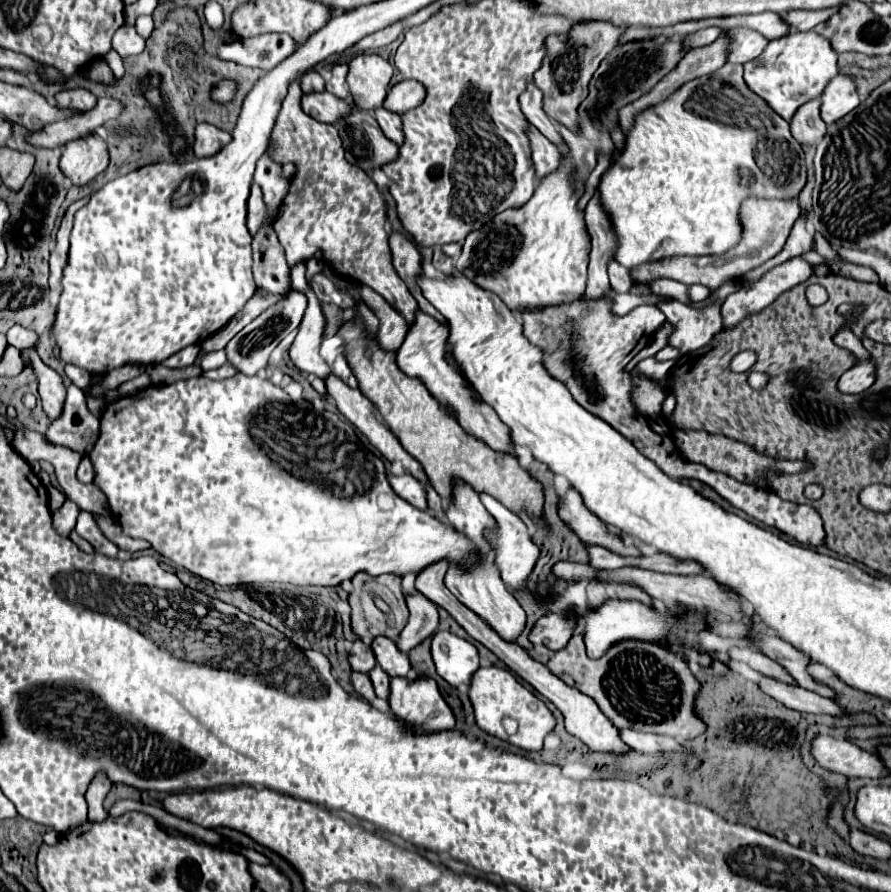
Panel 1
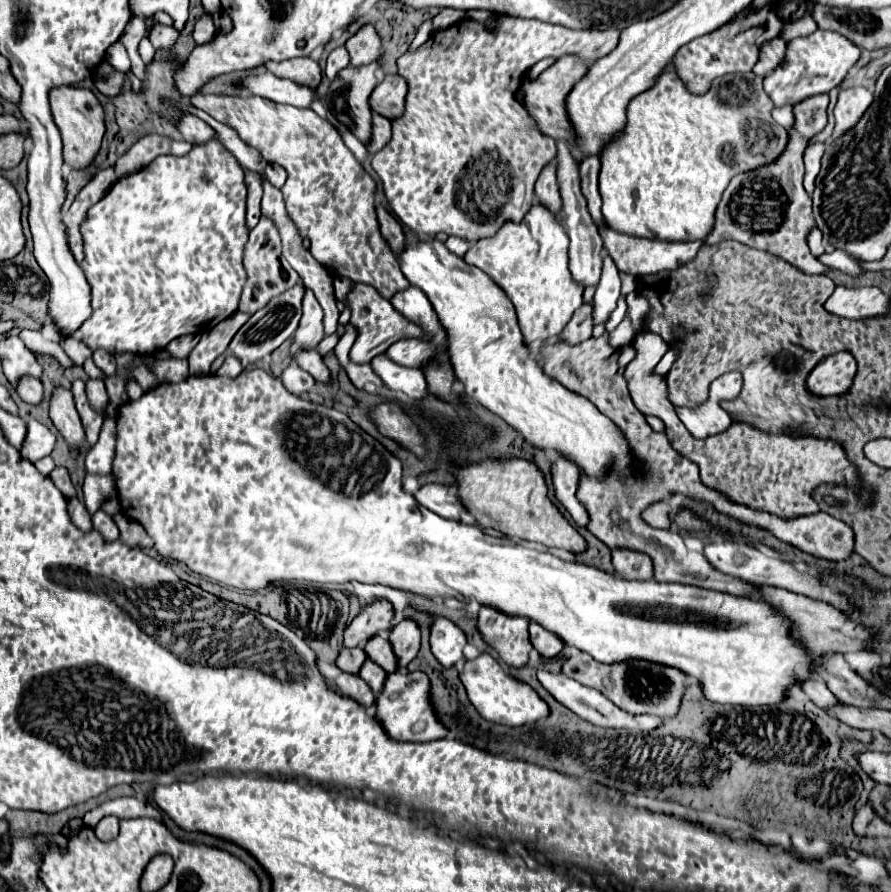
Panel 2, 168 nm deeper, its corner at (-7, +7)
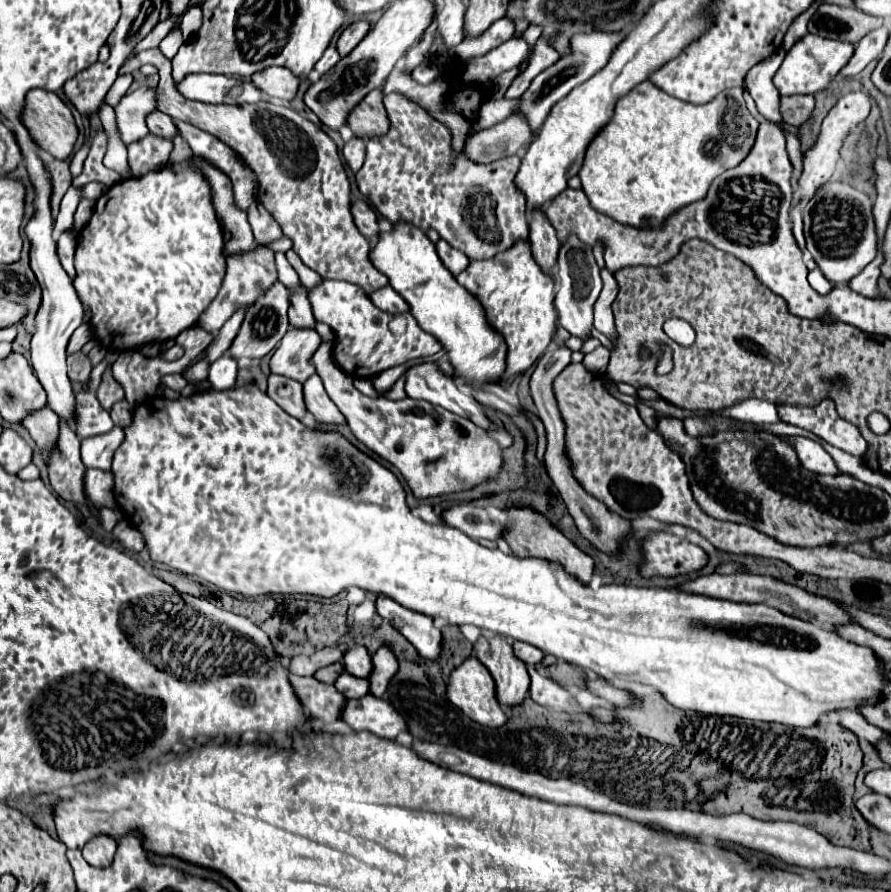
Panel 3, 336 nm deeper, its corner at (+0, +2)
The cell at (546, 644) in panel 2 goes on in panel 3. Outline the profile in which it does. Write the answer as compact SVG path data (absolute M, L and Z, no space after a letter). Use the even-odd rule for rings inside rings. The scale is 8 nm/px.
M512 641L512 649L514 649L514 655L516 655L520 661L524 661L526 665L536 665L536 663L540 663L540 659L544 657L544 655L540 653L540 649L536 649L536 647L532 647L532 645L526 645L526 643L522 643L522 641Z

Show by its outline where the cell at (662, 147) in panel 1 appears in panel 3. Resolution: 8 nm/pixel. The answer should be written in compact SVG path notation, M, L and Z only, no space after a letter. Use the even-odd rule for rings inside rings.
M644 81L614 105L614 115L590 141L578 177L582 191L592 207L616 221L634 227L658 227L662 221L684 205L706 197L710 183L730 167L736 167L754 145L758 121L750 115L742 97L744 89L726 89L704 105L686 103L666 95L662 89Z

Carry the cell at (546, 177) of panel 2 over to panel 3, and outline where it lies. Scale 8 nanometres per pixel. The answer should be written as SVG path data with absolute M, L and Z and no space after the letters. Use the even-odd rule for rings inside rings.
M544 211L530 213L530 237L528 239L530 239L530 249L532 249L534 261L540 265L542 273L552 277L560 243L556 239L554 227L546 221Z

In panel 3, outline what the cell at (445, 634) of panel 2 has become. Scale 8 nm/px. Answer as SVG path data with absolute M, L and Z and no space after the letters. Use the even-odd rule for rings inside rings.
M378 595L376 613L396 631L400 631L422 657L438 657L438 649L442 647L442 635L430 617L406 609L386 595Z

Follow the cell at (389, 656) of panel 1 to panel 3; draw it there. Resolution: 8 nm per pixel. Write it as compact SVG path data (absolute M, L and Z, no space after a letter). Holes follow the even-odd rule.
M352 645L346 653L344 653L344 671L354 675L354 677L368 677L372 669L372 661L370 655L366 651L366 647L362 645Z

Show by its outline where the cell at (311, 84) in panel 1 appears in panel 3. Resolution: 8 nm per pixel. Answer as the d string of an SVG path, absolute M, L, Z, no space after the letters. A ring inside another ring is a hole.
M266 67L252 75L252 83L274 99L292 101L298 91L298 77L282 67Z

